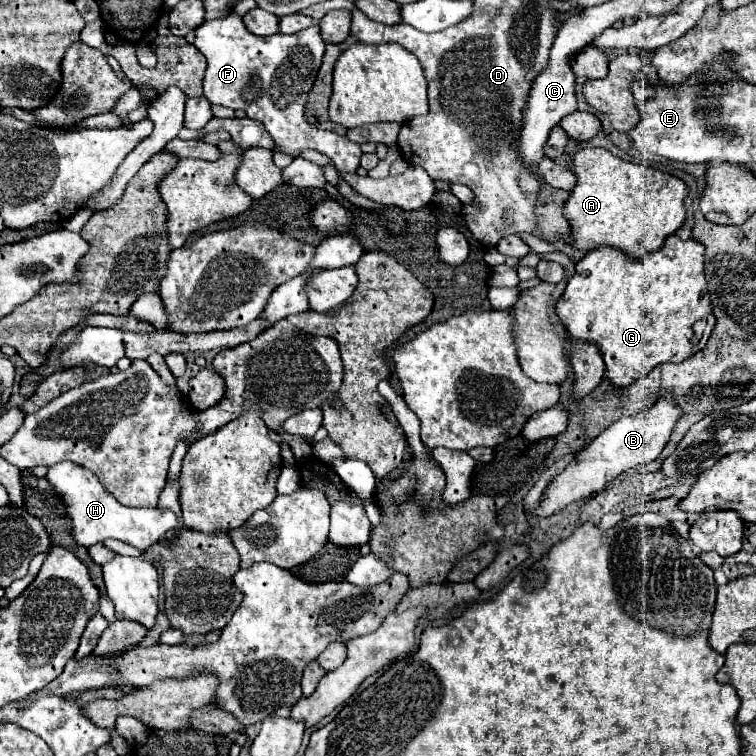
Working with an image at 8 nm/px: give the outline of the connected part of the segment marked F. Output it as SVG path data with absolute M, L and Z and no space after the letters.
M231 11L225 17L205 21L195 31L195 47L207 59L203 93L213 105L223 105L233 111L243 109L249 119L261 121L273 135L275 143L293 157L303 149L317 149L333 161L337 171L357 171L363 155L359 143L349 141L345 135L315 129L303 115L307 93L313 87L327 47L317 23L291 35L275 33L269 37L259 37L247 31L243 19Z

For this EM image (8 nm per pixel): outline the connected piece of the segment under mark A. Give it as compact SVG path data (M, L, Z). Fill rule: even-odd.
M589 147L573 157L577 187L565 203L565 217L571 223L571 237L577 249L591 251L599 245L611 245L635 257L657 251L665 237L675 233L687 219L685 199L689 185L649 165L629 163L607 149Z

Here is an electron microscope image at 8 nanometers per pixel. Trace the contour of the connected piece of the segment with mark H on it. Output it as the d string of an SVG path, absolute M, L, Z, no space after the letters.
M61 461L57 465L51 465L47 471L47 481L51 487L61 495L61 501L65 505L67 517L73 523L73 541L83 547L91 547L93 543L101 543L107 537L125 541L137 549L147 549L153 543L159 541L159 537L175 529L179 525L179 519L175 513L161 511L161 509L135 509L135 507L123 507L97 479L97 475L77 463Z

